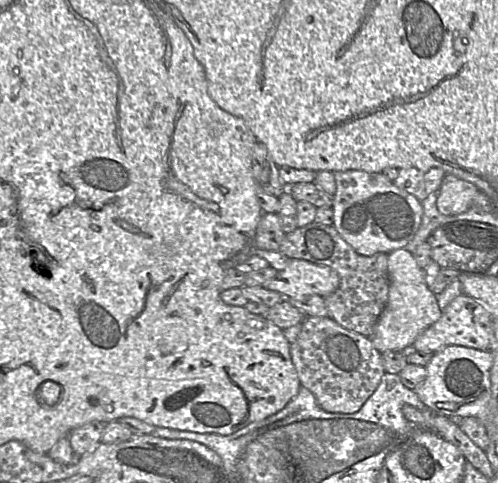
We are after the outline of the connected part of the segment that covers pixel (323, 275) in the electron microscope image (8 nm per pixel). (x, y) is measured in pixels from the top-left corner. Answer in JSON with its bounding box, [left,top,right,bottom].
[262,259,340,300]

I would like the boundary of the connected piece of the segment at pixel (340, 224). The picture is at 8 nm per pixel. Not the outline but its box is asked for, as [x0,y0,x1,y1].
[332,170,423,256]

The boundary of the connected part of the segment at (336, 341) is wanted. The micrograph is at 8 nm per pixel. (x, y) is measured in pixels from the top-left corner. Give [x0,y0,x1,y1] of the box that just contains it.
[290,316,385,413]

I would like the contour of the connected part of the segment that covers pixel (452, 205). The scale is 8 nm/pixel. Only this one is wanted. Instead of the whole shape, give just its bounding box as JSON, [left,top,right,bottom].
[437,174,478,215]

